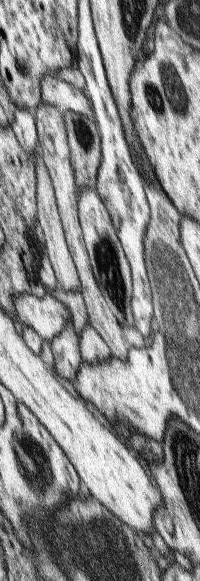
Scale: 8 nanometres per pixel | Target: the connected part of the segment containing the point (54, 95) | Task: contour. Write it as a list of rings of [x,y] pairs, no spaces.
[[[51,74],[42,78],[42,99],[48,105],[54,105],[60,113],[74,111],[74,113],[95,119],[90,101],[84,96],[84,91],[74,87],[62,79],[56,79]]]

